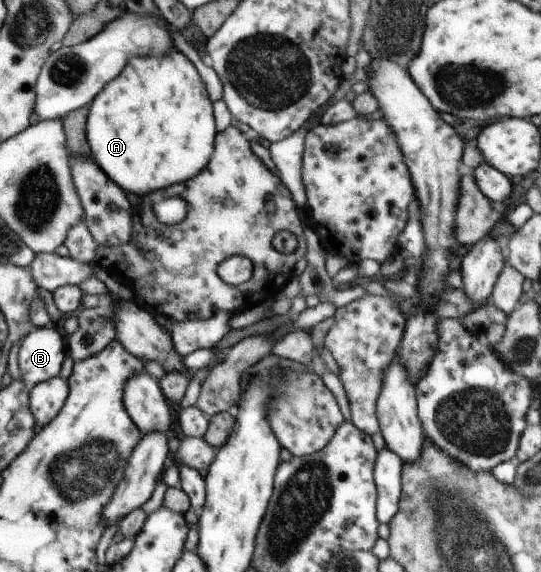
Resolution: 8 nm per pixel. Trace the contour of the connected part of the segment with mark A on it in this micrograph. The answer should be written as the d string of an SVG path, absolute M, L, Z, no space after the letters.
M176 47L164 57L130 57L122 73L94 97L87 116L86 136L91 157L127 195L148 195L196 177L210 163L216 138L213 103L194 64Z

